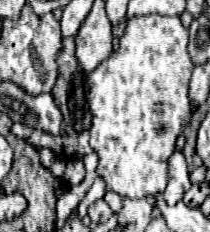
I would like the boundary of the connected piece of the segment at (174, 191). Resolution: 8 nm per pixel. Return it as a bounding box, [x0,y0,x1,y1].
[164,150,190,206]

